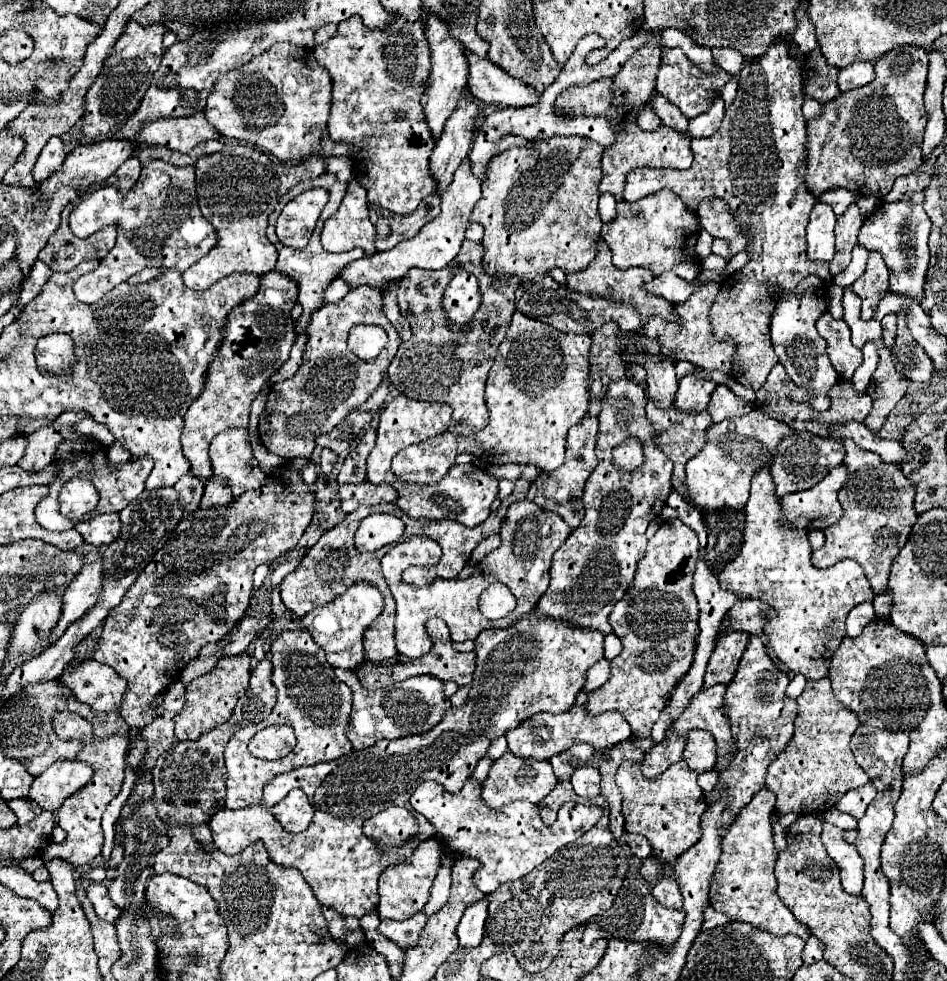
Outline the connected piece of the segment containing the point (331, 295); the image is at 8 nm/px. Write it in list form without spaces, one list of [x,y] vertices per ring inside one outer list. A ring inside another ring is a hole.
[[[339,278],[333,280],[333,284],[329,288],[325,288],[325,298],[323,298],[323,304],[331,304],[331,302],[337,302],[341,300],[341,296],[345,296],[349,292],[349,288],[345,286],[345,282],[341,282]]]

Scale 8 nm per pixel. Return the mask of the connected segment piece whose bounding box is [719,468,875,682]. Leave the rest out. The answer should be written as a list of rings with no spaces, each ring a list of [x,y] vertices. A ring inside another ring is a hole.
[[[769,468],[759,470],[751,482],[751,496],[745,506],[745,530],[741,550],[733,562],[725,566],[719,574],[719,586],[723,590],[733,592],[735,596],[763,600],[771,610],[767,614],[767,622],[763,626],[763,634],[767,636],[767,644],[775,652],[775,656],[793,672],[803,674],[807,680],[821,680],[829,674],[831,658],[845,638],[845,620],[851,608],[865,600],[873,600],[875,594],[871,590],[869,580],[865,578],[861,566],[853,560],[842,560],[829,567],[829,570],[817,570],[811,564],[811,546],[805,530],[789,530],[781,520],[781,500],[775,496],[773,480]]]

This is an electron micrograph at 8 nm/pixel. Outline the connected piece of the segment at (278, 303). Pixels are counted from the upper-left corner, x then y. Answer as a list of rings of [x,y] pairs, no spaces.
[[[267,272],[261,280],[261,290],[257,292],[257,298],[251,298],[249,302],[243,302],[229,314],[229,322],[225,324],[225,338],[219,346],[219,356],[213,360],[213,366],[209,368],[205,390],[201,396],[193,402],[193,406],[185,414],[185,428],[181,434],[181,444],[183,444],[183,454],[191,462],[191,472],[207,480],[213,476],[213,468],[209,462],[209,444],[211,440],[229,428],[247,428],[249,424],[249,406],[259,394],[263,386],[267,386],[269,378],[289,360],[291,346],[295,342],[295,323],[291,318],[291,308],[297,304],[297,282],[285,274],[279,272]]]

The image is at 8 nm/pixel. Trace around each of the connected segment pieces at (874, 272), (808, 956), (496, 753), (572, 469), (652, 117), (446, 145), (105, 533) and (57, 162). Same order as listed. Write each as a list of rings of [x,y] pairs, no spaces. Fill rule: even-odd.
[[[869,252],[865,274],[851,288],[863,300],[861,318],[871,320],[881,298],[889,290],[889,272],[887,272],[887,266],[885,266],[881,254]]]
[[[809,938],[807,940],[807,944],[805,944],[805,948],[803,948],[803,954],[801,954],[801,958],[803,958],[803,964],[815,964],[815,962],[819,962],[821,958],[823,958],[823,942],[819,942],[817,938]]]
[[[499,736],[497,740],[491,742],[491,746],[489,746],[489,750],[487,750],[487,758],[497,760],[497,758],[503,756],[505,752],[507,752],[507,740],[505,740],[505,736]]]
[[[585,416],[579,424],[569,428],[567,434],[567,456],[565,456],[565,464],[553,472],[543,472],[529,488],[527,500],[535,502],[537,506],[541,506],[543,510],[551,510],[555,514],[559,514],[571,530],[579,528],[579,522],[585,514],[583,510],[583,488],[587,478],[591,476],[591,472],[597,466],[597,456],[595,456],[595,444],[597,444],[597,426],[599,420]]]
[[[645,106],[645,110],[641,110],[641,114],[637,116],[637,122],[639,122],[639,126],[641,126],[643,130],[647,130],[647,132],[651,132],[651,130],[655,130],[655,128],[661,126],[661,120],[659,120],[659,116],[651,110],[651,106]]]
[[[465,90],[457,110],[451,114],[449,122],[445,122],[443,136],[435,144],[435,150],[429,158],[429,172],[437,184],[437,194],[445,192],[453,180],[455,170],[467,158],[477,116],[479,106],[475,104],[475,98],[469,94],[469,90]]]
[[[101,514],[87,522],[79,522],[75,530],[83,536],[85,542],[101,546],[101,544],[111,544],[117,538],[119,526],[121,526],[119,514]]]
[[[51,138],[45,148],[39,154],[39,160],[33,168],[33,178],[35,182],[43,182],[47,176],[51,176],[53,172],[57,172],[61,168],[61,164],[65,162],[65,150],[63,150],[63,142],[61,138]]]

